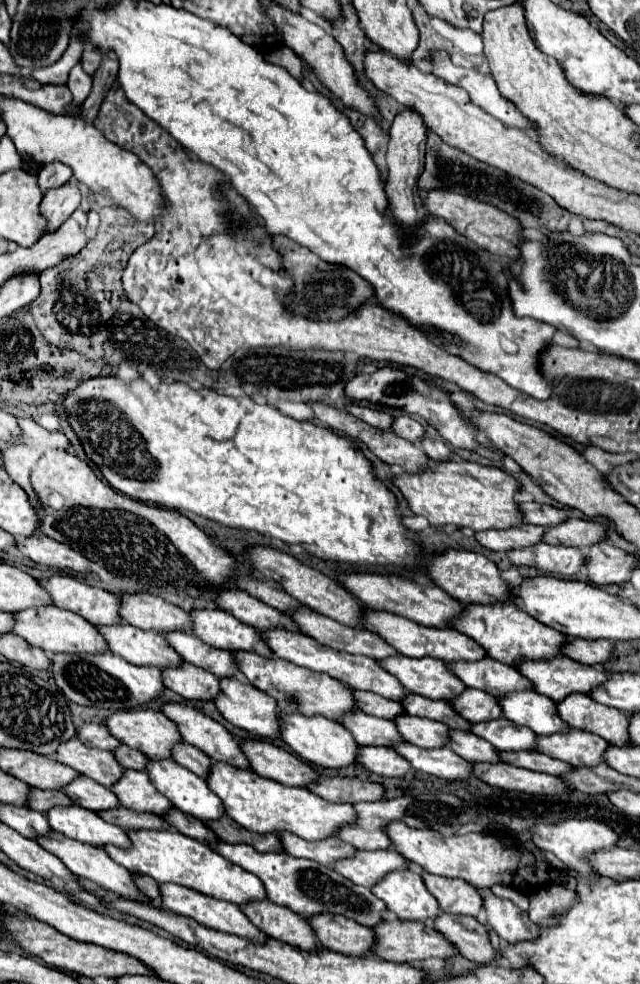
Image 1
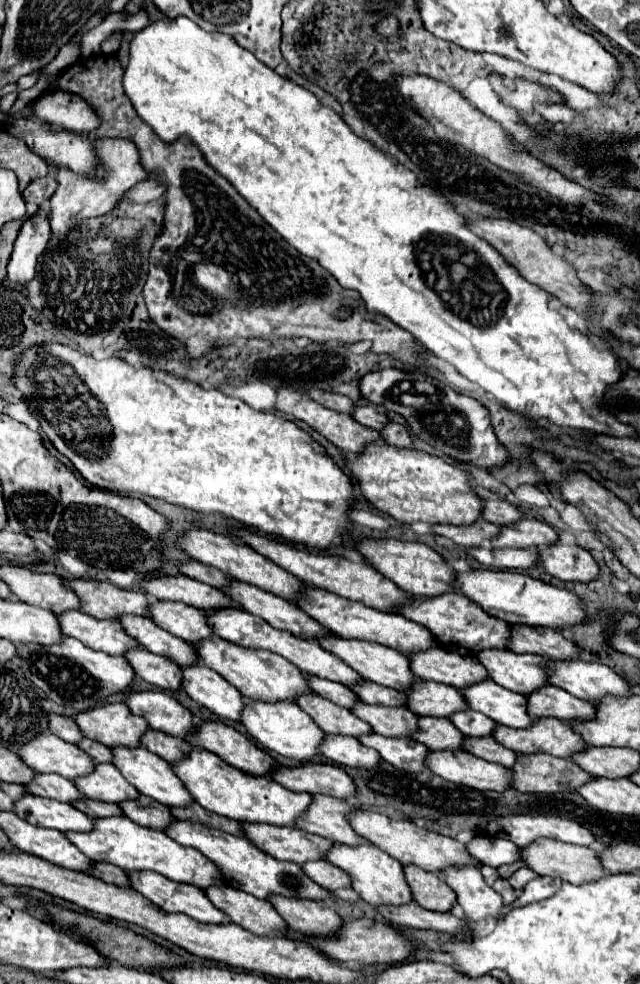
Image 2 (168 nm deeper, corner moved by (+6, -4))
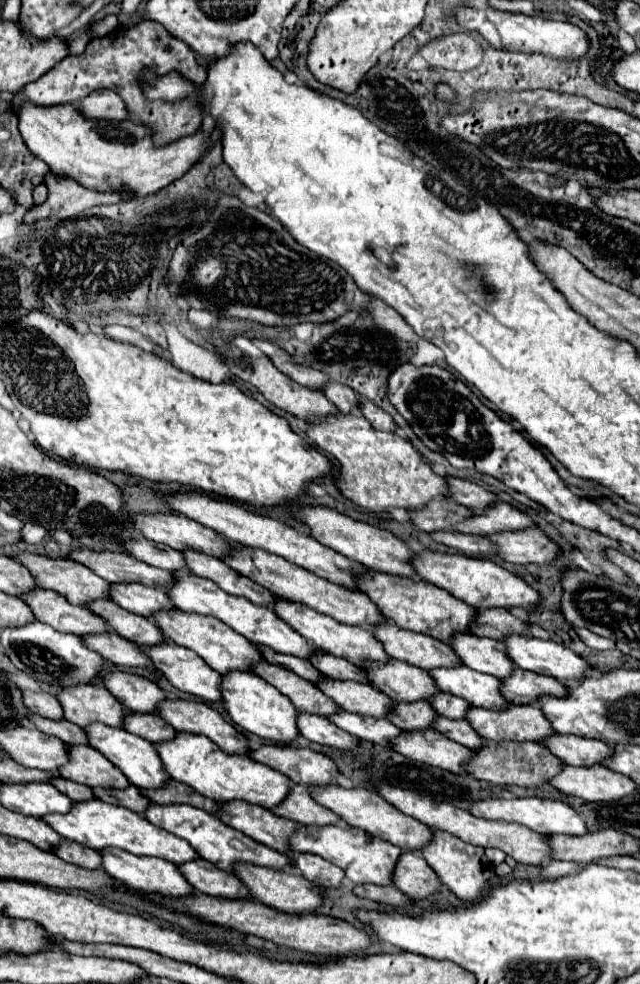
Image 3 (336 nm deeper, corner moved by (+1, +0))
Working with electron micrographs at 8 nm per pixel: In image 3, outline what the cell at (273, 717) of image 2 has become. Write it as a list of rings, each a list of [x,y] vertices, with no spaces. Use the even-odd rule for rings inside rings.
[[[229,671],[227,675],[221,675],[221,679],[223,679],[221,681],[221,701],[223,701],[229,717],[241,729],[247,729],[273,743],[291,743],[299,735],[299,731],[297,731],[297,713],[299,711],[275,687],[271,687],[261,677],[257,677],[249,671]]]

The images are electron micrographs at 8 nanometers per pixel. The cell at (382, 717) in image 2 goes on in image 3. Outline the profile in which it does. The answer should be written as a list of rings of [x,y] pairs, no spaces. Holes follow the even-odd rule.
[[[321,679],[315,683],[325,695],[329,695],[341,709],[351,713],[369,715],[369,717],[387,717],[393,709],[393,699],[385,693],[373,689],[367,683],[353,683],[353,681],[339,681],[339,679]]]

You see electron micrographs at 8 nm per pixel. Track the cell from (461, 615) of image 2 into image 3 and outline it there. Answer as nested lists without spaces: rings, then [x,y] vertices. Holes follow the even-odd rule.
[[[369,571],[369,575],[361,579],[359,591],[363,591],[377,605],[381,615],[391,619],[395,625],[431,635],[443,643],[449,643],[453,631],[469,631],[469,621],[475,615],[475,609],[469,607],[467,603],[455,599],[447,591],[423,579],[417,581],[415,577],[399,577],[399,575]]]

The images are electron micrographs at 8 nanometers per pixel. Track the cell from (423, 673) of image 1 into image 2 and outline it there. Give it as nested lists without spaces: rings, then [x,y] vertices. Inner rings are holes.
[[[330,637],[330,639],[322,639],[320,643],[324,649],[332,651],[334,655],[338,655],[344,663],[348,663],[354,671],[358,671],[364,679],[384,685],[384,687],[392,687],[396,691],[410,691],[416,677],[412,675],[410,669],[410,659],[406,655],[402,655],[400,651],[394,651],[390,647],[384,645],[376,645],[376,643],[366,643],[366,641],[352,641],[352,639],[342,639],[342,637]]]

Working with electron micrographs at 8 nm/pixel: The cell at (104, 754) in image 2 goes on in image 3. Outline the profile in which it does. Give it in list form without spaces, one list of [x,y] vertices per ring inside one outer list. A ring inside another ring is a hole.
[[[29,713],[29,721],[31,721],[39,731],[43,731],[43,733],[47,733],[47,735],[55,735],[55,737],[59,737],[63,743],[81,743],[81,745],[87,743],[85,731],[83,731],[81,727],[77,727],[75,723],[69,723],[67,719],[53,721],[53,719],[41,719],[41,715]]]

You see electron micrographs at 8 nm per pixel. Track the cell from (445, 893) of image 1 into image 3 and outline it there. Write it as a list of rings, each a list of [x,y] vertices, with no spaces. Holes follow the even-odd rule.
[[[407,851],[395,863],[393,885],[411,899],[425,899],[437,891],[439,877],[419,853]]]

